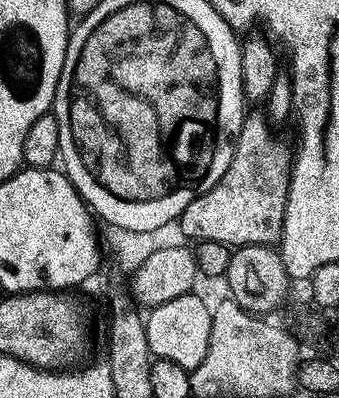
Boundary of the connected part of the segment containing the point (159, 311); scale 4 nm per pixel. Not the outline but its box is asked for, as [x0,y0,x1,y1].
[144,291,212,371]

